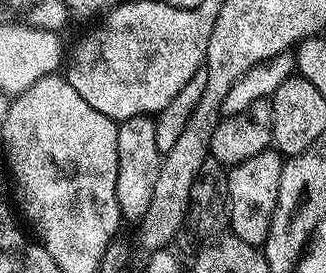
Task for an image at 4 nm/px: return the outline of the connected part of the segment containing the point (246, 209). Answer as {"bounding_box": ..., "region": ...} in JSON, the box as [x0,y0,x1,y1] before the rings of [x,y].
{"bounding_box":[228,148,283,248],"region":[[[271,148],[264,152],[256,152],[256,156],[244,160],[239,166],[229,167],[230,221],[228,226],[237,238],[244,240],[244,244],[252,244],[259,248],[266,245],[266,237],[270,231],[280,192],[280,172],[283,161],[283,155]]]}

